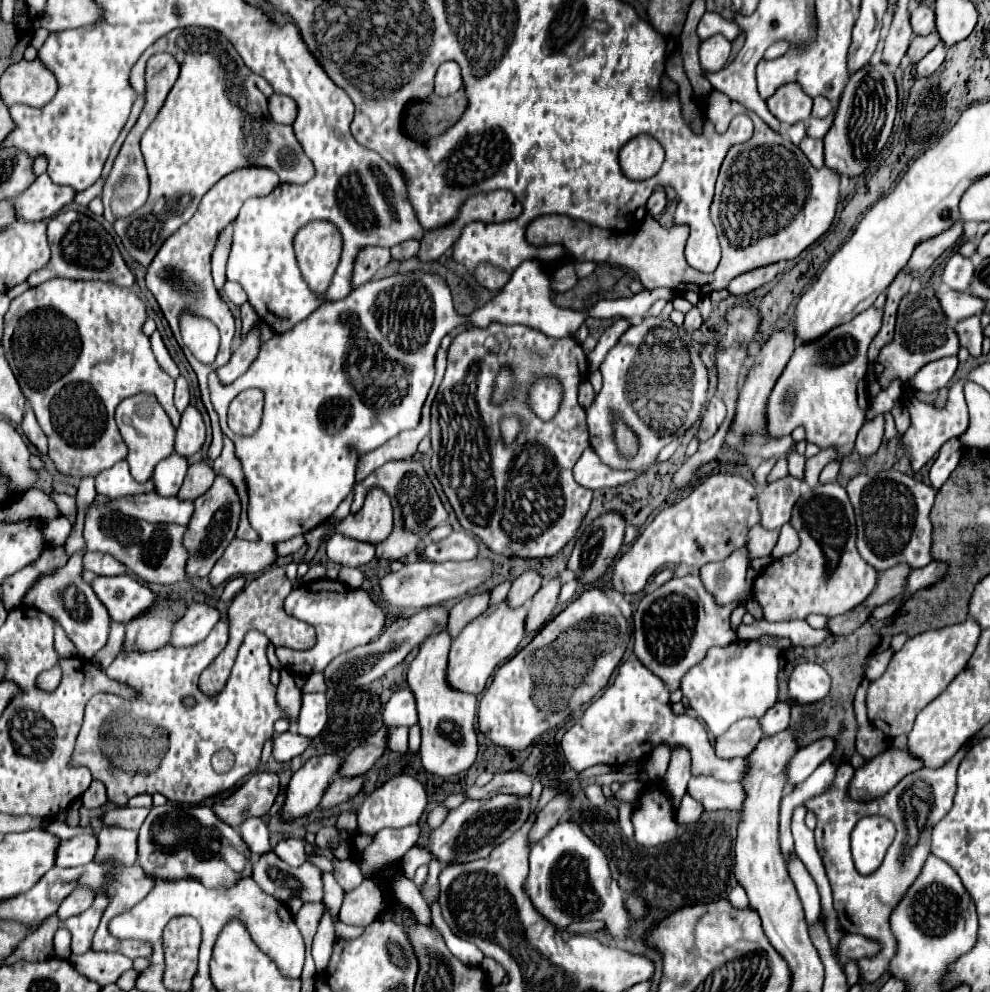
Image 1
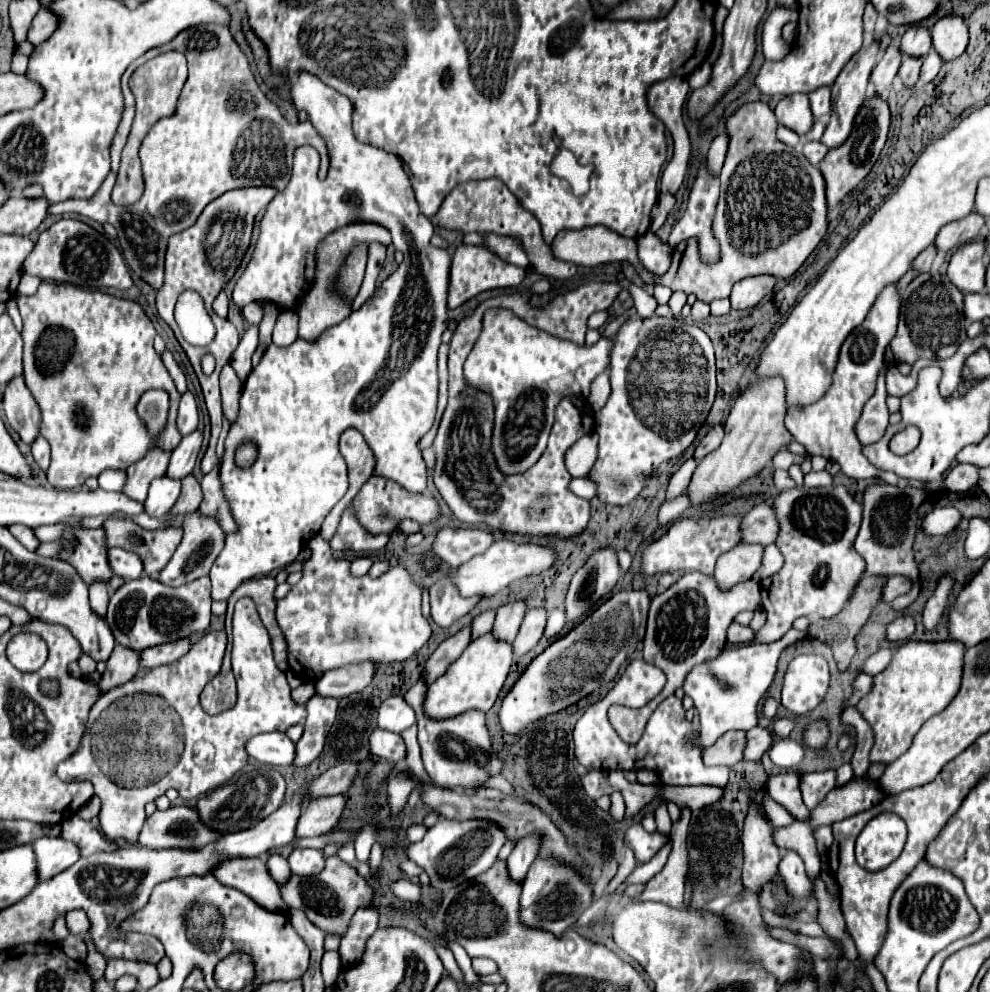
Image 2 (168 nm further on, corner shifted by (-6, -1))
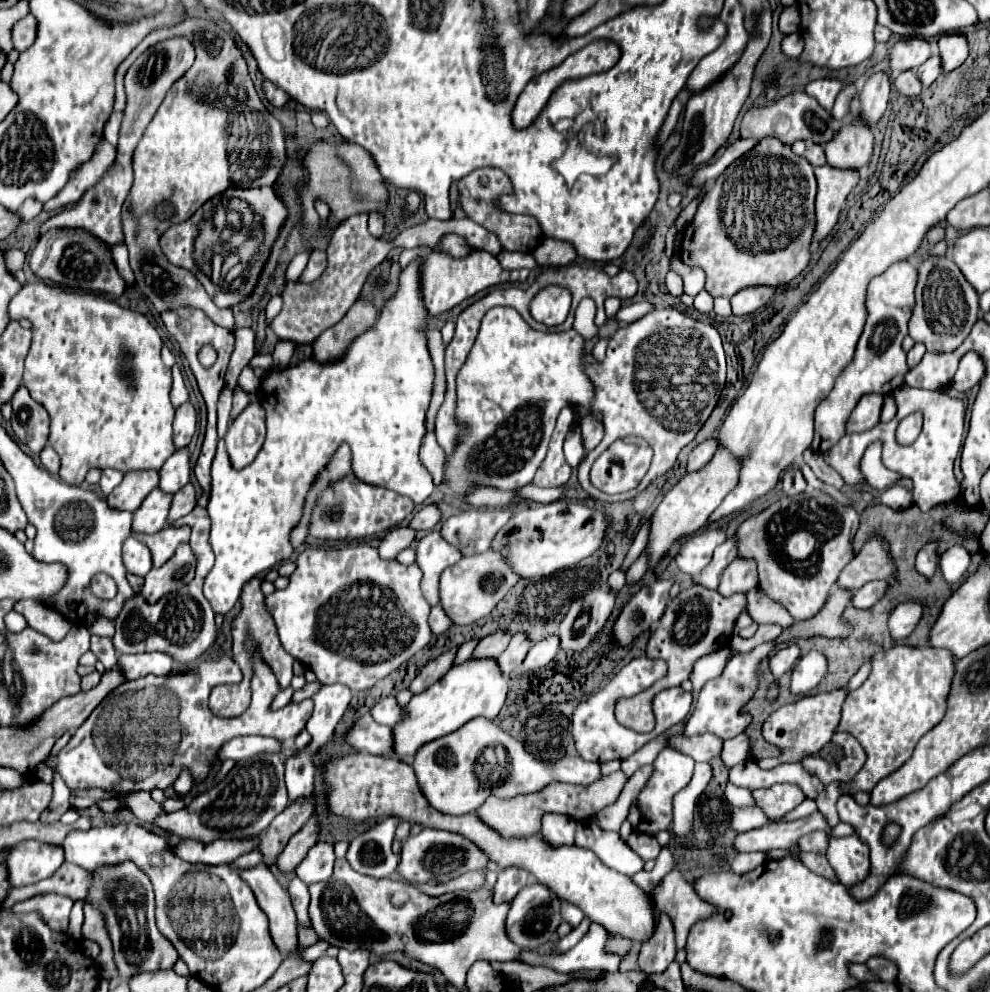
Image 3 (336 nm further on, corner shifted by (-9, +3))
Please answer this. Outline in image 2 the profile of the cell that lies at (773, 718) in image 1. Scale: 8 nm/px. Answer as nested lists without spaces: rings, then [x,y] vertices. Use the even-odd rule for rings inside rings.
[[[752,728],[746,732],[746,746],[744,746],[744,760],[758,760],[772,744],[772,732],[768,728]]]

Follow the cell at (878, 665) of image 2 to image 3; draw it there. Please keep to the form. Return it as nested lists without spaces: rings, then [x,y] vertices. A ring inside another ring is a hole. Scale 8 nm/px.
[[[867,660],[859,670],[857,670],[857,674],[849,680],[849,684],[847,684],[847,690],[851,692],[851,690],[855,690],[855,688],[859,688],[865,680],[867,680],[867,676],[869,676],[869,672],[871,672],[871,660]]]

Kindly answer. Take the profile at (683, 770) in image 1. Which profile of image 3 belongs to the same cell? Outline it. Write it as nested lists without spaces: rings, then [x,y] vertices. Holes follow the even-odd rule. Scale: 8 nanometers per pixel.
[[[661,912],[659,926],[653,934],[651,940],[647,940],[641,946],[639,954],[639,966],[645,974],[655,974],[663,972],[675,958],[677,948],[675,948],[675,928],[667,912]]]

